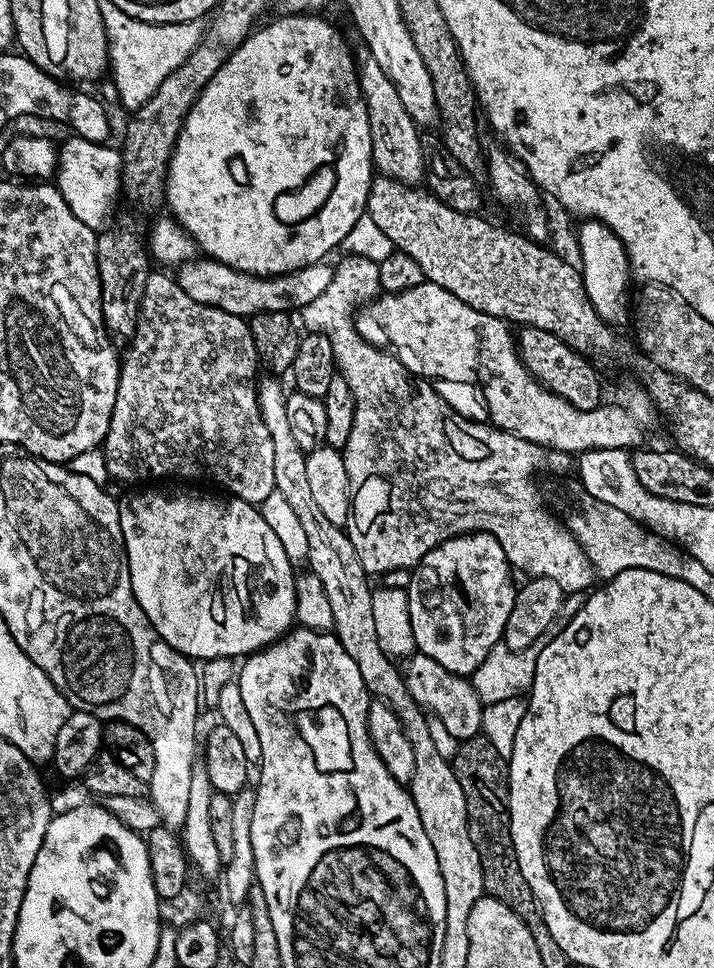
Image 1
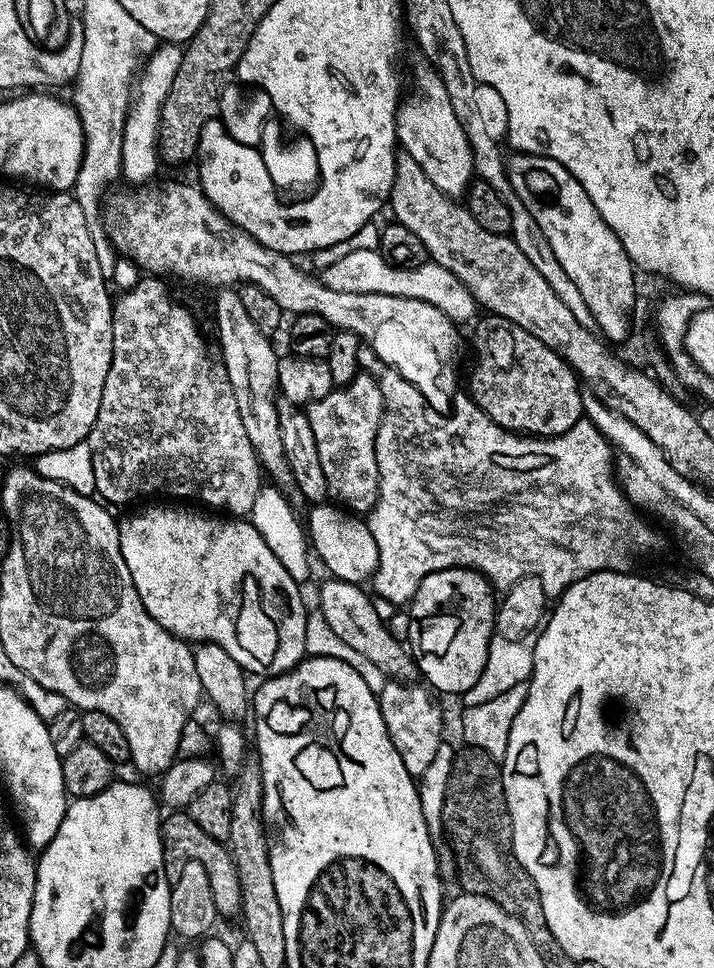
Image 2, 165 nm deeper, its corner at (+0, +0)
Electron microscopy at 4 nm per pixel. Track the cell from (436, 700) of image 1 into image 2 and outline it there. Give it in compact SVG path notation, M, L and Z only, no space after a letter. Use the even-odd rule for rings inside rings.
M328 578L325 581L320 588L318 610L326 618L330 630L338 634L338 638L342 638L346 646L358 650L358 654L362 654L364 658L370 658L370 662L374 662L374 666L378 666L385 677L405 682L415 681L418 676L417 661L413 653L405 645L404 649L400 645L403 643L392 635L385 617L383 615L380 617L379 610L372 605L373 597L367 591L364 593L365 589L361 585L335 578Z

